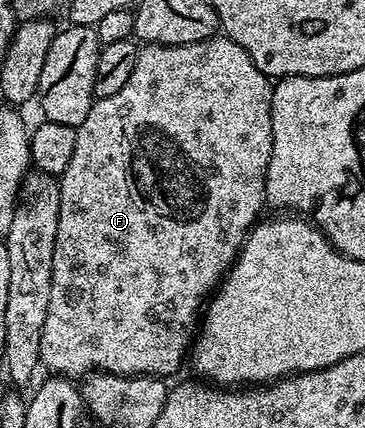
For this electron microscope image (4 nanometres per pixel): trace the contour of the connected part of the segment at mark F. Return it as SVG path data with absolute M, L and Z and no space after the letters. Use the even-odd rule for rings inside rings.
M224 34L213 36L210 40L195 42L194 44L147 44L138 47L135 58L135 70L131 70L131 78L127 78L127 86L121 87L116 94L111 94L111 98L102 100L94 99L91 110L87 118L76 129L75 151L71 153L71 163L67 165L67 170L59 177L61 188L61 209L59 210L58 237L55 238L53 281L51 282L51 300L47 308L46 321L43 323L42 337L39 341L40 363L50 368L52 375L57 378L84 378L91 372L110 372L116 376L156 376L158 378L169 378L172 372L177 372L181 368L181 363L186 363L191 352L191 345L197 335L199 321L203 315L203 298L208 297L221 283L224 275L237 260L237 254L245 244L245 237L249 235L249 229L258 223L262 215L261 204L266 203L265 199L265 179L267 178L267 166L271 162L271 142L273 141L273 131L271 130L271 98L273 97L273 84L270 77L265 76L251 62L247 50L239 46L235 41L230 40Z

